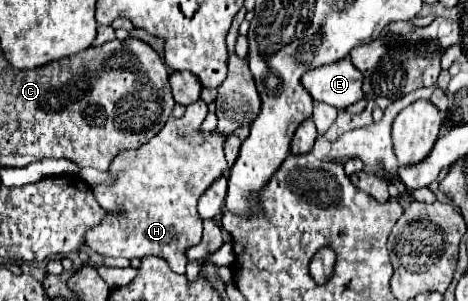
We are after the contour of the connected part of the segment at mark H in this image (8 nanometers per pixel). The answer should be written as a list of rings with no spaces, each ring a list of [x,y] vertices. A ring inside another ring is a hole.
[[[195,101],[187,105],[187,111],[183,119],[169,119],[149,143],[141,145],[139,149],[129,149],[121,151],[113,163],[111,169],[119,173],[115,185],[105,187],[97,185],[93,187],[93,195],[99,201],[101,207],[105,207],[107,215],[105,219],[89,229],[85,233],[85,243],[99,255],[111,255],[111,257],[125,257],[125,259],[141,259],[145,255],[157,255],[167,259],[167,263],[173,267],[177,273],[185,273],[185,249],[191,245],[197,245],[201,241],[203,233],[203,221],[197,213],[197,201],[201,193],[213,183],[213,179],[225,175],[229,171],[225,155],[223,155],[223,143],[225,137],[211,131],[211,133],[201,133],[199,125],[207,117],[207,105],[205,101]]]

